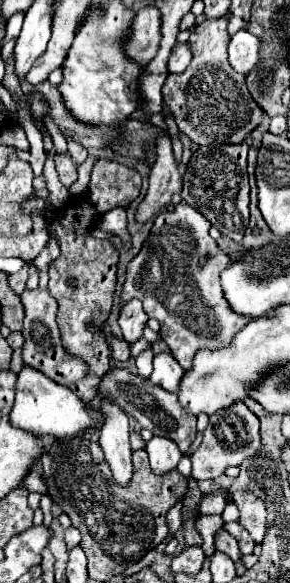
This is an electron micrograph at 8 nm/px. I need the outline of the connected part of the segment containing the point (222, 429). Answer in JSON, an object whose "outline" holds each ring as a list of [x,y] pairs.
{"outline":[[[241,401],[225,409],[225,413],[215,413],[209,417],[209,425],[203,431],[203,443],[195,449],[191,455],[193,461],[193,471],[191,477],[201,481],[201,479],[217,479],[221,477],[227,467],[241,465],[247,457],[255,455],[261,445],[261,435],[259,435],[259,419],[255,413],[249,411],[249,407]]]}

